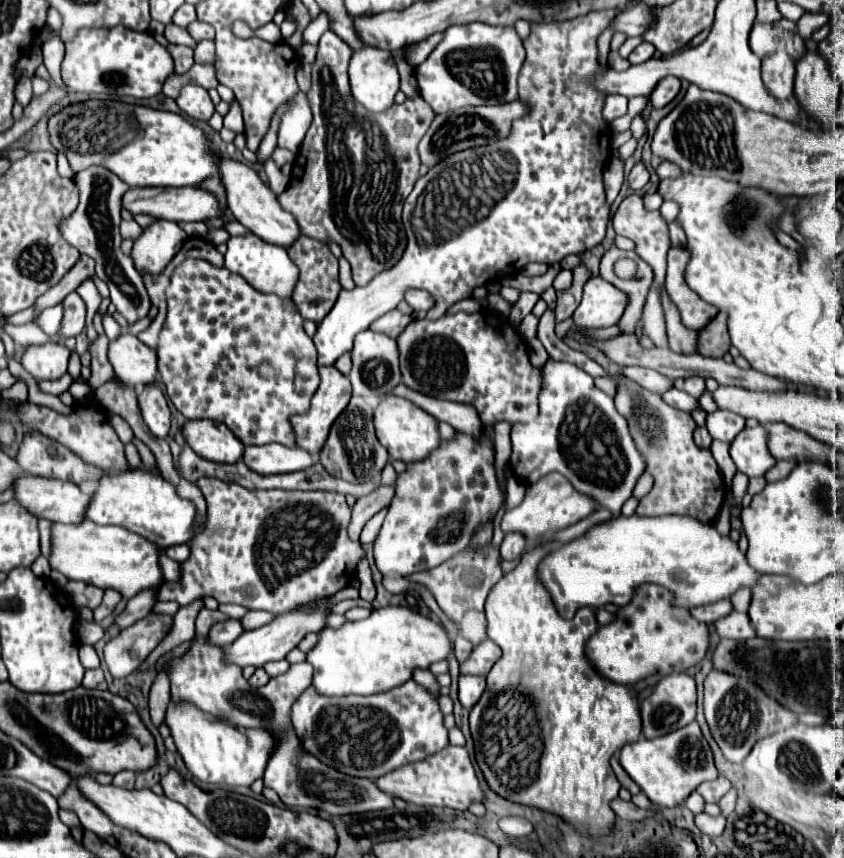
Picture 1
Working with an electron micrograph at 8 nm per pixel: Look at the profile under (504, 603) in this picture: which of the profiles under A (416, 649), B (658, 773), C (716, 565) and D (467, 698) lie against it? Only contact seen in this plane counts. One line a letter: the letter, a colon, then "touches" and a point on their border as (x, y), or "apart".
A: apart
B: touches (630, 742)
C: touches (550, 595)
D: touches (481, 694)

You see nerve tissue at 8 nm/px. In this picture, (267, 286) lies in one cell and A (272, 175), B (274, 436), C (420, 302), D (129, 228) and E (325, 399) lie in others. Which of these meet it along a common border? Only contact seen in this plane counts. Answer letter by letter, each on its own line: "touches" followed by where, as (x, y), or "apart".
A: apart
B: touches (253, 286)
C: apart
D: apart
E: apart

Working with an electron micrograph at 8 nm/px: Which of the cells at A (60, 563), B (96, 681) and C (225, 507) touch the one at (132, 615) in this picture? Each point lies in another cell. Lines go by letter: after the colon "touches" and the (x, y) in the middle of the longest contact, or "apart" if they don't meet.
A: touches (133, 596)
B: apart
C: touches (156, 593)

